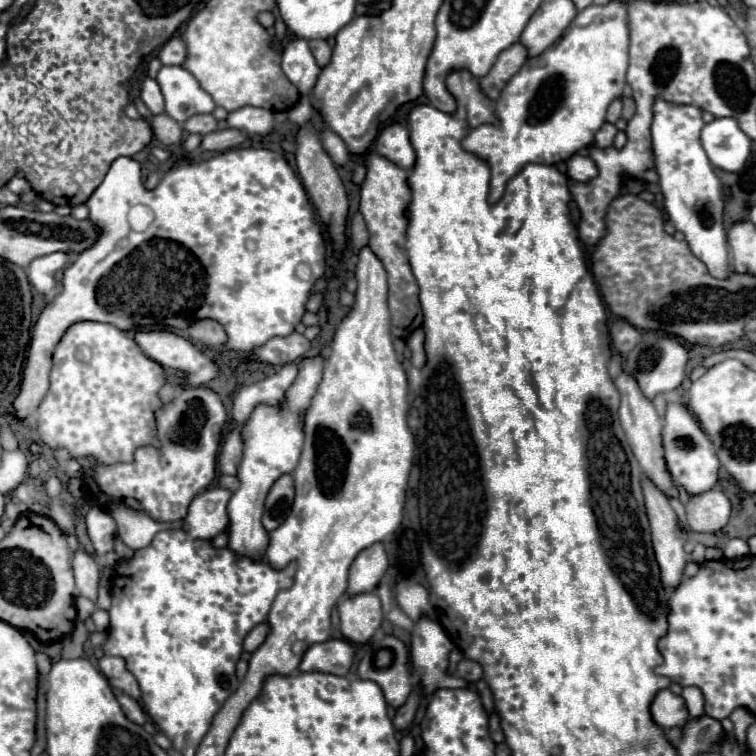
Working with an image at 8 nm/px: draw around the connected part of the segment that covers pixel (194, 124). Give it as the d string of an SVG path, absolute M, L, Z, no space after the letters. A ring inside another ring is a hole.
M193 115L191 119L185 121L187 133L197 133L197 135L207 135L217 129L217 121L213 115Z

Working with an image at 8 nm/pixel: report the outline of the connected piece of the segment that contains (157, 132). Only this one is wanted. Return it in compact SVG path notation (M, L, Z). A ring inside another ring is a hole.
M165 113L151 117L151 127L153 127L155 139L161 141L163 145L177 145L181 141L181 135L183 135L181 125Z

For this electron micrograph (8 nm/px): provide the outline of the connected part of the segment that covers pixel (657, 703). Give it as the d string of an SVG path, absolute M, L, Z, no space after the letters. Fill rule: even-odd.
M661 689L655 695L649 711L653 723L665 731L671 727L683 727L687 723L687 709L683 697L673 695L669 689Z

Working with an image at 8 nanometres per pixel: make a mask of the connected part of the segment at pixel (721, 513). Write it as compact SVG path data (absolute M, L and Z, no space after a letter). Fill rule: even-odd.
M711 489L707 493L701 493L699 497L691 497L685 509L691 531L715 533L727 525L731 503L723 491Z

